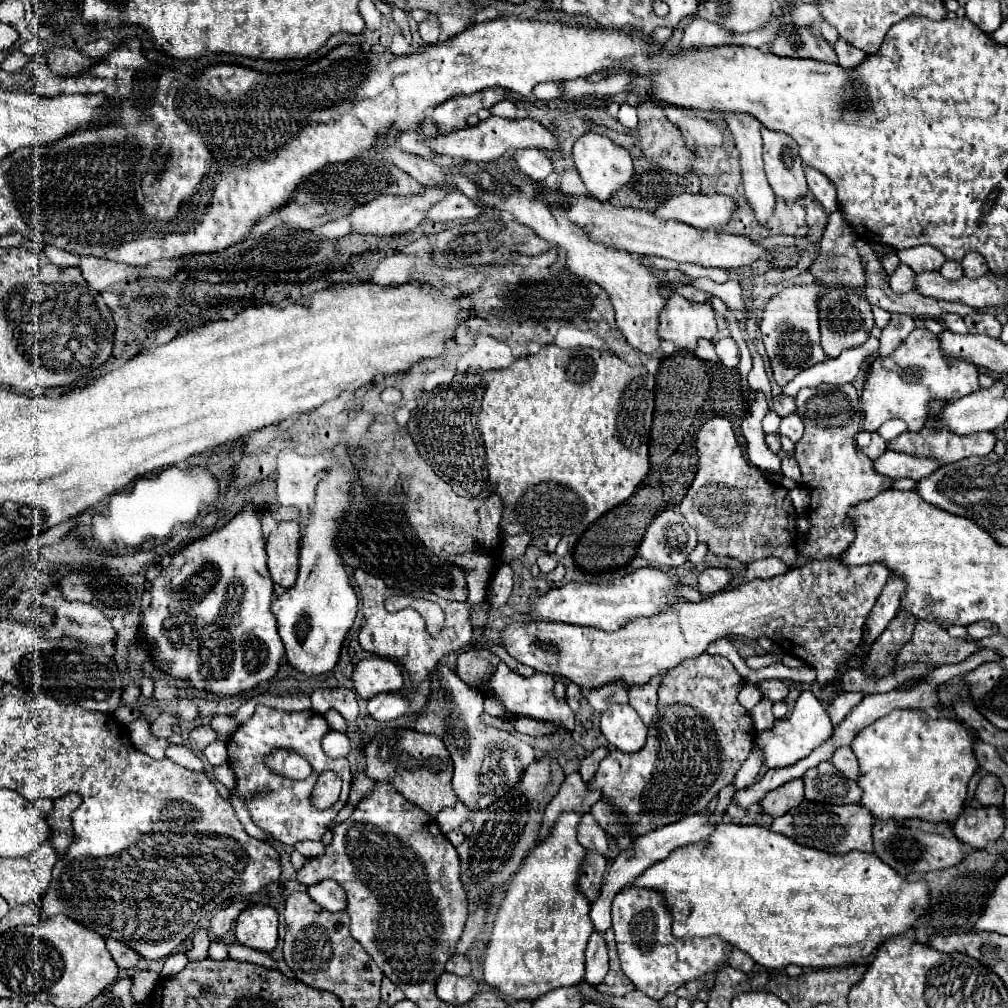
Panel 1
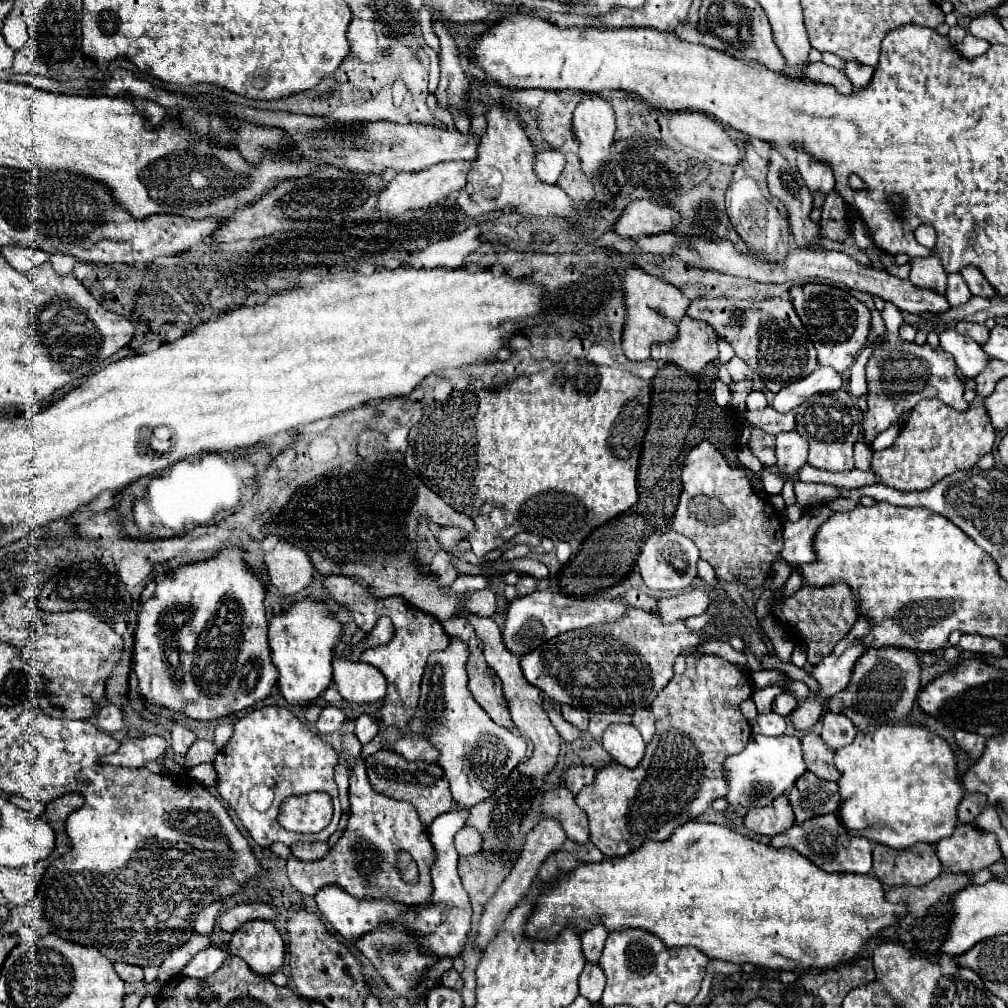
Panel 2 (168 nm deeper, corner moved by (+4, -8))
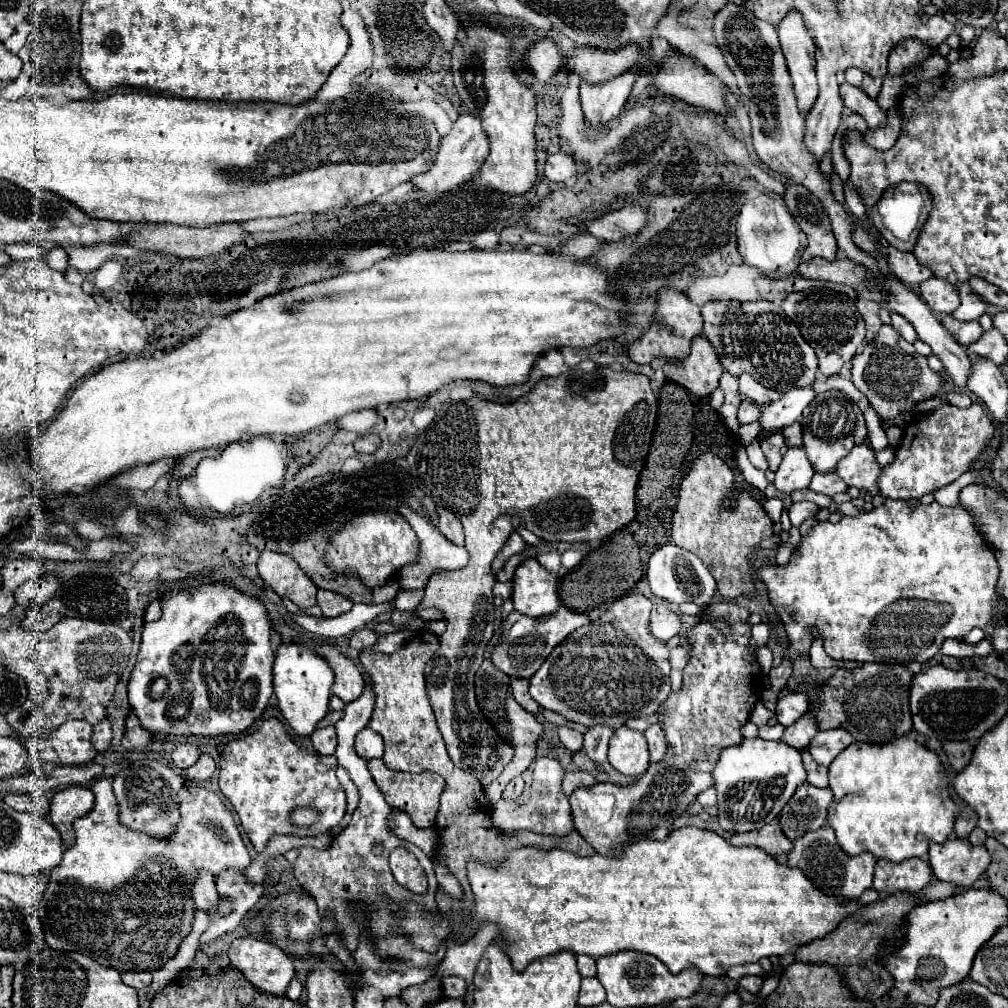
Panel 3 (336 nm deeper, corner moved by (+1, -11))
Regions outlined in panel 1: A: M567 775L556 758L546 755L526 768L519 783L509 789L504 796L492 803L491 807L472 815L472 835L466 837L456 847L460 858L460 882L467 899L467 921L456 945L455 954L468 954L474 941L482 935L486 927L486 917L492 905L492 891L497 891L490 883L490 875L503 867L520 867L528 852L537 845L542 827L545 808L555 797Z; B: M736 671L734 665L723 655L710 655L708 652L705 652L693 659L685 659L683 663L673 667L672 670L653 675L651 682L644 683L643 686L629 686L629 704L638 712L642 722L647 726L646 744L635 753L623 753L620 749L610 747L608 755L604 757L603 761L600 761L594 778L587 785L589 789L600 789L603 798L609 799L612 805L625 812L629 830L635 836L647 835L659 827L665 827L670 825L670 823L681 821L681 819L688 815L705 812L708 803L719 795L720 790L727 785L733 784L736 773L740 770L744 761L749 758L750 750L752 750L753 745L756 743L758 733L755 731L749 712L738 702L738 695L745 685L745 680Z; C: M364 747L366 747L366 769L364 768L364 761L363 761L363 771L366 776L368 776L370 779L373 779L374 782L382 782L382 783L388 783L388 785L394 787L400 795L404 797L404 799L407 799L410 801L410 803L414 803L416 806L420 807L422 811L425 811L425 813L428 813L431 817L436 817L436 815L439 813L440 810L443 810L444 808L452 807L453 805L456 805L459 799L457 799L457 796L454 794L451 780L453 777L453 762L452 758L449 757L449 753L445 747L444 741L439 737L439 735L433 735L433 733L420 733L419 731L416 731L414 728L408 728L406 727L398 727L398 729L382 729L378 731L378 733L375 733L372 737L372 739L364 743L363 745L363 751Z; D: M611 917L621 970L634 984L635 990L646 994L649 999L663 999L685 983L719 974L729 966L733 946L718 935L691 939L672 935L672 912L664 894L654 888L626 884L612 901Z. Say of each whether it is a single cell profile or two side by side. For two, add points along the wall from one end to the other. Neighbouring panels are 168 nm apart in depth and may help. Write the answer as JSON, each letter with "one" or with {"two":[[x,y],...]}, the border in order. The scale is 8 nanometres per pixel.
{"A":"one","B":{"two":[[664,673],[657,688],[656,709],[649,722],[649,726]]},"C":"one","D":"one"}

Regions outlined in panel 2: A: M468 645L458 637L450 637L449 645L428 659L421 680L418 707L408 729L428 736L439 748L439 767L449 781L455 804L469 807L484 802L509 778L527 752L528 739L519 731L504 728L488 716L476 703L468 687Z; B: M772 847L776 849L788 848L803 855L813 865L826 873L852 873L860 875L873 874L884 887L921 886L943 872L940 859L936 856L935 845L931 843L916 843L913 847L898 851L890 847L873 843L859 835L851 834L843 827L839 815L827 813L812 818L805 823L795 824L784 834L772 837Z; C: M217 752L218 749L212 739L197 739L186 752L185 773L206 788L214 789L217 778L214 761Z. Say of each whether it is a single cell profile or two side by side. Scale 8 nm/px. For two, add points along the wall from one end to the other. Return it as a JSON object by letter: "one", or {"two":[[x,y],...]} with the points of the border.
{"A":"one","B":{"two":[[875,844],[872,849],[871,871],[873,873]]},"C":{"two":[[213,764],[211,762],[203,762],[192,766],[185,772]]}}

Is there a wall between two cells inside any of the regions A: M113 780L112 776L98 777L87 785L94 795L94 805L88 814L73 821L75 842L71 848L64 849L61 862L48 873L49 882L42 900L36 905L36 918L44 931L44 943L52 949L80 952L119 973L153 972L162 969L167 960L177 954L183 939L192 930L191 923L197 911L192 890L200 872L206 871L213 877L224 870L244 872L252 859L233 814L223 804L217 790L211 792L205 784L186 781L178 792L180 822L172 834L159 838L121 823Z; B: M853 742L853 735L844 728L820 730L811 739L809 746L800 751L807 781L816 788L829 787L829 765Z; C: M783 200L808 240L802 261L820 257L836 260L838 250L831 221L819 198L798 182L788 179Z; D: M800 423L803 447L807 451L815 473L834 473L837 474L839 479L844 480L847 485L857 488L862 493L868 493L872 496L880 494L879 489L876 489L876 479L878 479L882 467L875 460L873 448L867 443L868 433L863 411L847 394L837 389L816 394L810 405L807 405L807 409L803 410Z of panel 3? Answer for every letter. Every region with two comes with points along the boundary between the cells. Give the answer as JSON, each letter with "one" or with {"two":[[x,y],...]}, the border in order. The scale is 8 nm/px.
{"A":"one","B":{"two":[[808,747],[810,754],[820,764],[827,767]]},"C":"one","D":{"two":[[866,442],[855,445],[836,465],[834,473]]}}

